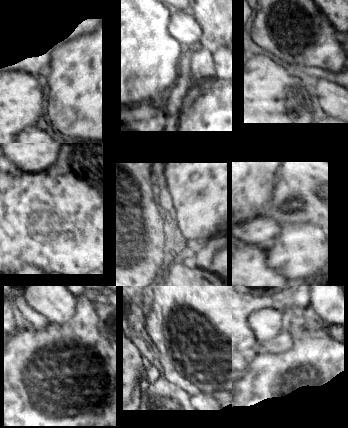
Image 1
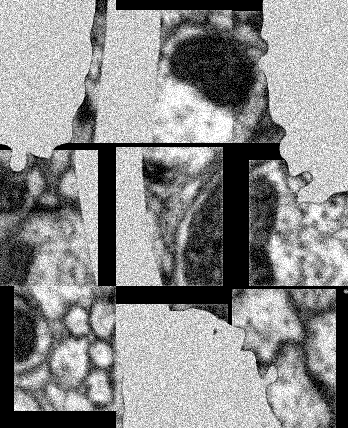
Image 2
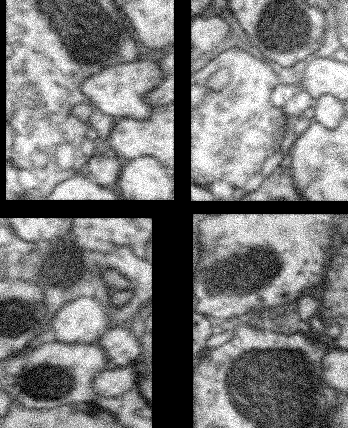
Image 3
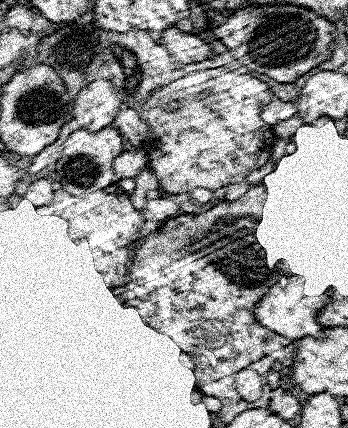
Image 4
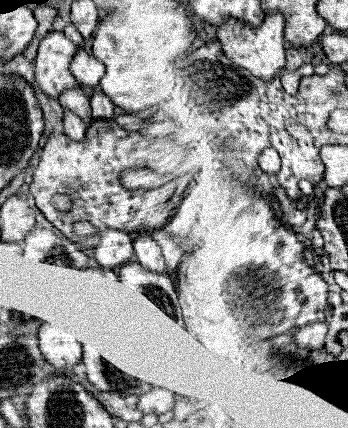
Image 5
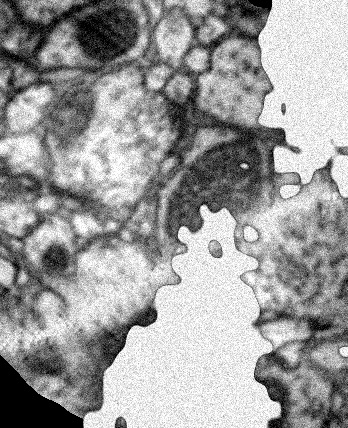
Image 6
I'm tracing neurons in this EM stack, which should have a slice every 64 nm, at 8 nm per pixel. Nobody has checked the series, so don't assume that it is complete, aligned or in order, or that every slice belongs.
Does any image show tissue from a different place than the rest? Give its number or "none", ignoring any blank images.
none

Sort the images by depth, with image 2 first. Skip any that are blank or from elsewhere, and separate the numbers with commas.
2, 6, 1, 4, 3, 5

